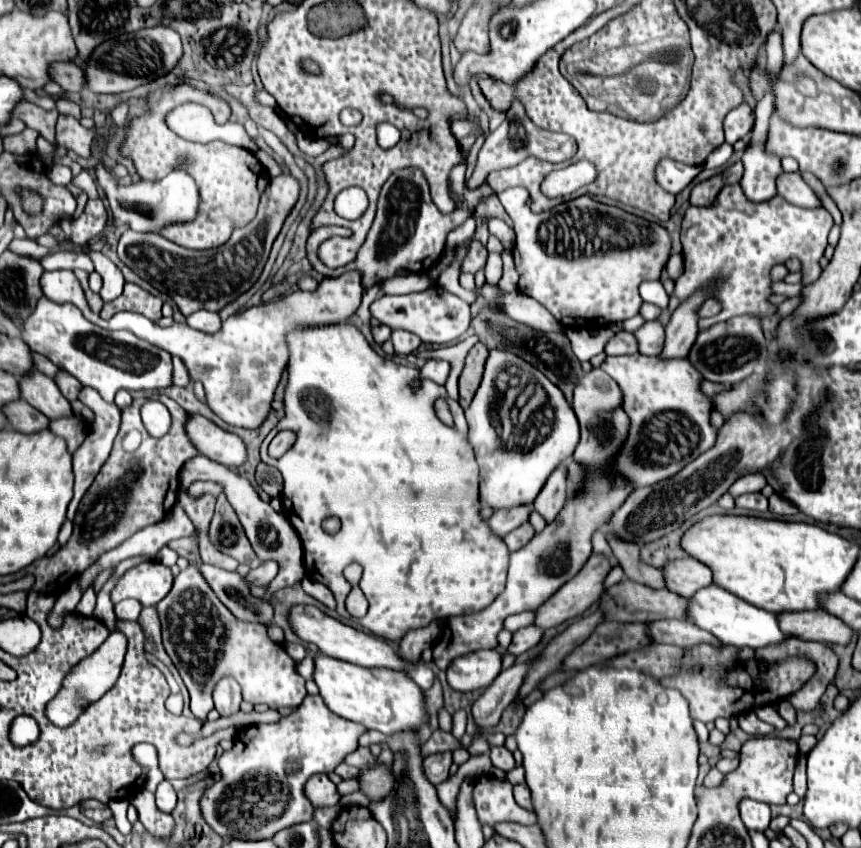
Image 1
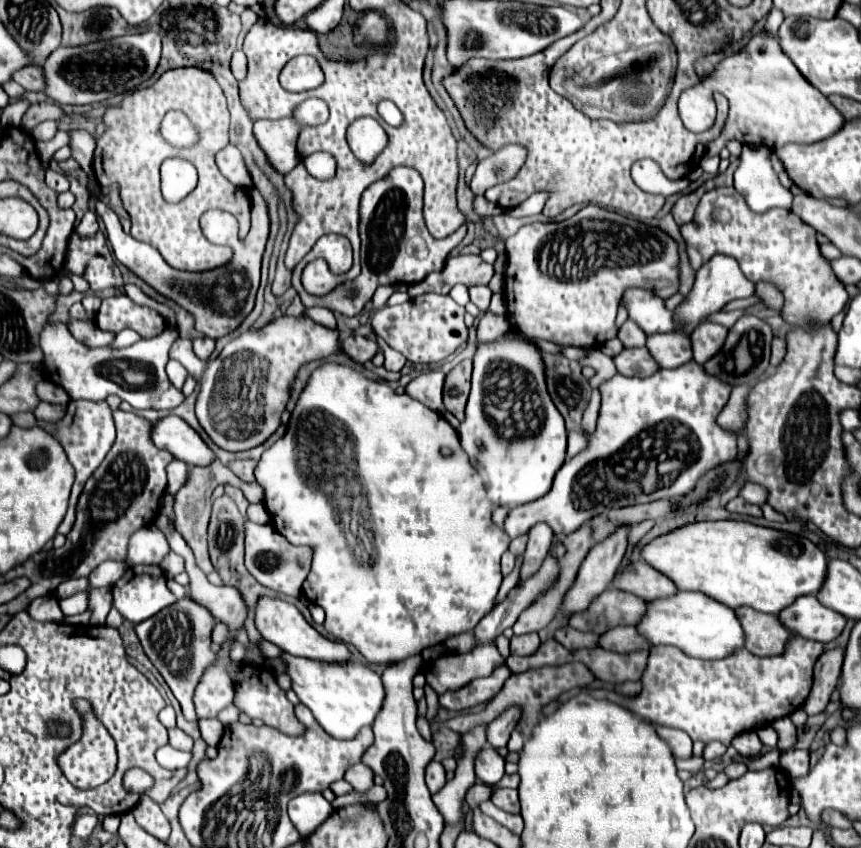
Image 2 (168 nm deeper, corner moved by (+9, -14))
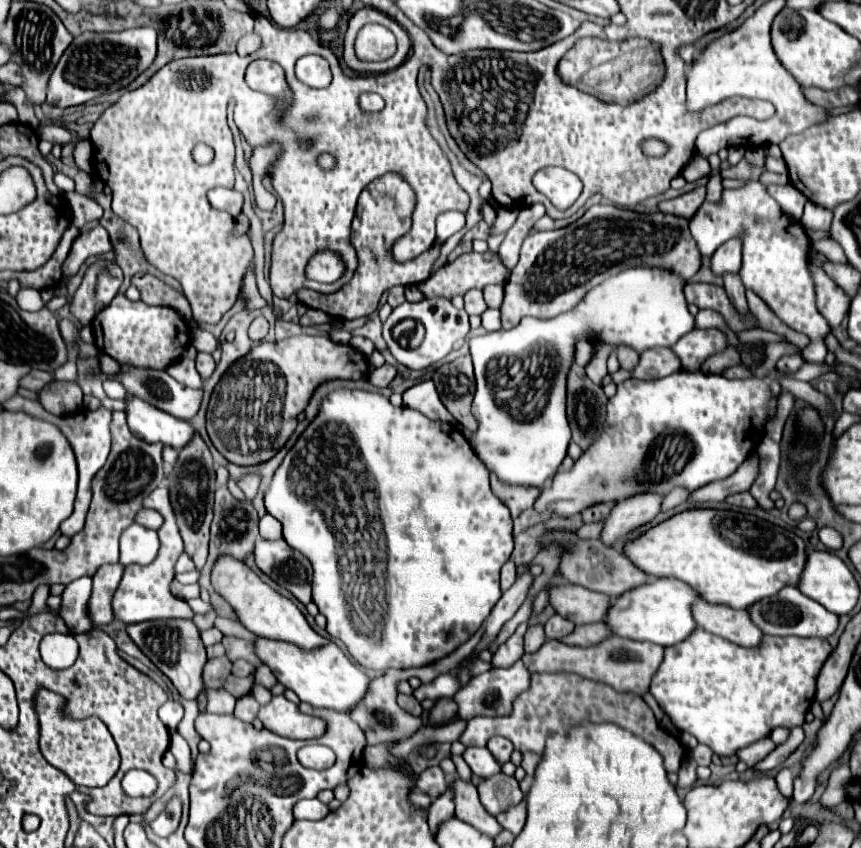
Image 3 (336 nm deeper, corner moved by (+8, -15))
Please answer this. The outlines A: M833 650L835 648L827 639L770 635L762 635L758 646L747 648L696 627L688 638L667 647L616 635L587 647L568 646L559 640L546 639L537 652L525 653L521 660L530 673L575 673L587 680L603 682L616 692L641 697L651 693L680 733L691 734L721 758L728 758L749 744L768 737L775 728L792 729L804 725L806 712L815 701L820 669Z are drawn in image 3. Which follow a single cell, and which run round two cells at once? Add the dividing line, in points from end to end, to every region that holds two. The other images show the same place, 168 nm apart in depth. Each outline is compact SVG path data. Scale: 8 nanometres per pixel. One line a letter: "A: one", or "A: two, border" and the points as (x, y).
A: two, border (665, 647), (663, 658), (651, 677), (649, 692)

